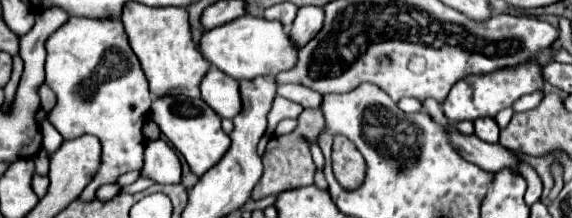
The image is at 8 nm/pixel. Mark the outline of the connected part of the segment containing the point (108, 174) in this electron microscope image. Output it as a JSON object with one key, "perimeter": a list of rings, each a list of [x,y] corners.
{"perimeter":[[[72,16],[62,28],[58,28],[46,42],[46,84],[56,92],[58,102],[48,114],[50,124],[62,134],[64,140],[74,140],[84,134],[92,134],[102,144],[102,164],[92,178],[92,182],[80,194],[82,200],[92,200],[94,192],[102,184],[114,184],[122,174],[142,168],[142,154],[146,140],[142,126],[150,112],[150,90],[146,84],[146,74],[142,72],[140,60],[134,56],[128,36],[122,28],[122,20],[94,20]]]}

